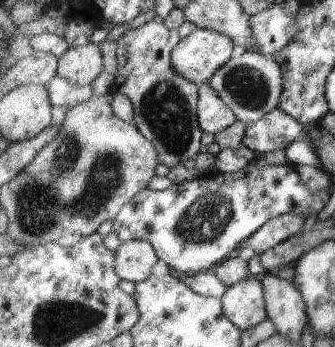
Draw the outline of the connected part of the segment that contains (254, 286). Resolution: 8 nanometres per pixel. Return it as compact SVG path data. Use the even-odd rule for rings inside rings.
M250 275L246 280L232 285L222 297L224 315L241 331L257 327L268 318L261 276Z

